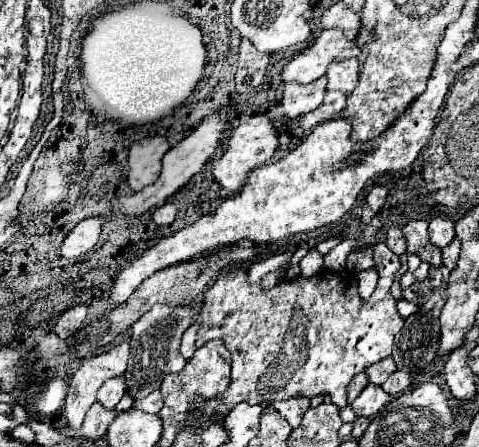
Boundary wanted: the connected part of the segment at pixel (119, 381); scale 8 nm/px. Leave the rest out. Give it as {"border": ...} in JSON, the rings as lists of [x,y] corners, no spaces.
{"border":[[[115,376],[111,380],[107,380],[99,392],[97,392],[97,402],[101,402],[105,408],[113,410],[117,406],[117,402],[123,398],[127,386],[125,386],[125,378],[123,376]]]}

